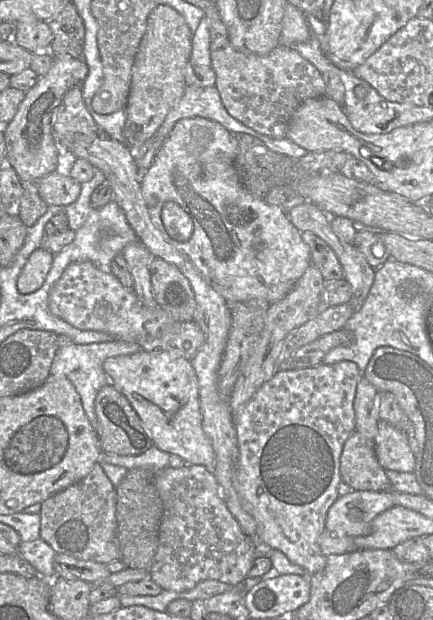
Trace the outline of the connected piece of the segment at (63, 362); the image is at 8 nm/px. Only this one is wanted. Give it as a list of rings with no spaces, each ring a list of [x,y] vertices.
[[[110,340],[108,342],[77,344],[71,343],[61,347],[56,352],[50,369],[50,375],[55,377],[67,377],[78,392],[87,418],[97,433],[97,415],[95,411],[95,400],[99,390],[112,385],[111,378],[103,369],[103,363],[107,358],[119,355],[130,355],[138,353],[142,346],[132,342],[121,342]]]

